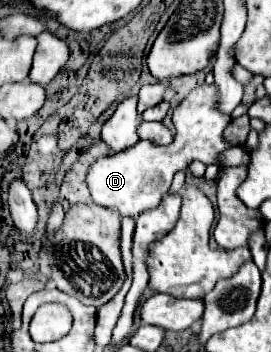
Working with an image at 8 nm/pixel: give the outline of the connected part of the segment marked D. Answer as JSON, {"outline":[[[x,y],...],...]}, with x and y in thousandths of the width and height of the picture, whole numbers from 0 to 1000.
{"outline":[[[738,241],[723,247],[649,310],[642,310],[642,327],[635,327],[635,344],[649,355],[649,389],[642,389],[642,406],[627,406],[620,418],[598,418],[598,412],[561,412],[546,401],[509,401],[494,418],[480,423],[458,423],[458,435],[428,435],[428,440],[406,440],[406,446],[384,446],[384,452],[362,452],[332,486],[325,486],[325,531],[332,531],[332,548],[339,548],[339,565],[347,577],[362,582],[384,582],[399,594],[428,594],[443,605],[443,616],[509,616],[517,605],[546,599],[546,594],[568,594],[590,582],[605,548],[620,548],[627,537],[627,520],[635,520],[635,503],[657,491],[657,486],[694,486],[708,457],[745,457],[753,469],[812,469],[812,440],[849,418],[849,406],[827,395],[827,366],[849,355],[849,327],[834,321],[804,321],[797,310],[797,287],[804,287],[804,264],[797,264],[797,241]]]}

